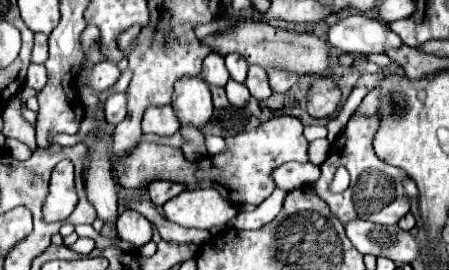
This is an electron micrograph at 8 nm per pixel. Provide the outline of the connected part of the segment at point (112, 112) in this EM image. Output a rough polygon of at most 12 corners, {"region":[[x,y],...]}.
{"region":[[114,93],[104,103],[106,123],[118,125],[126,117],[126,95]]}

